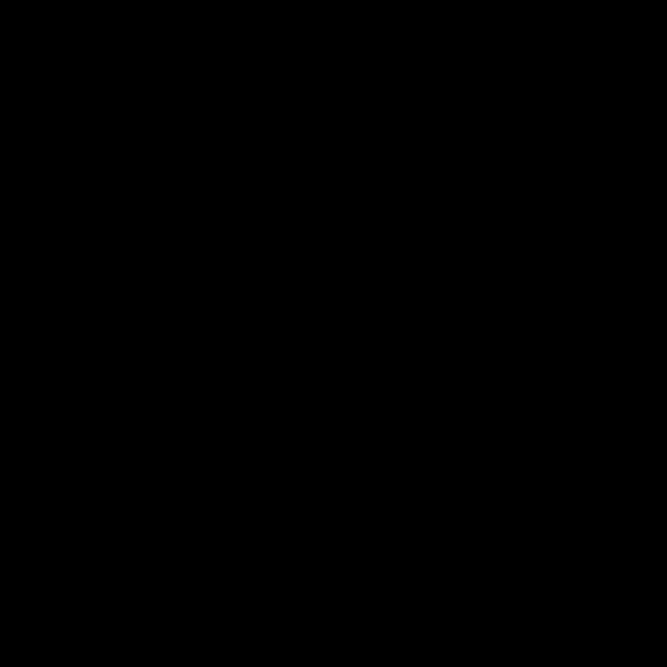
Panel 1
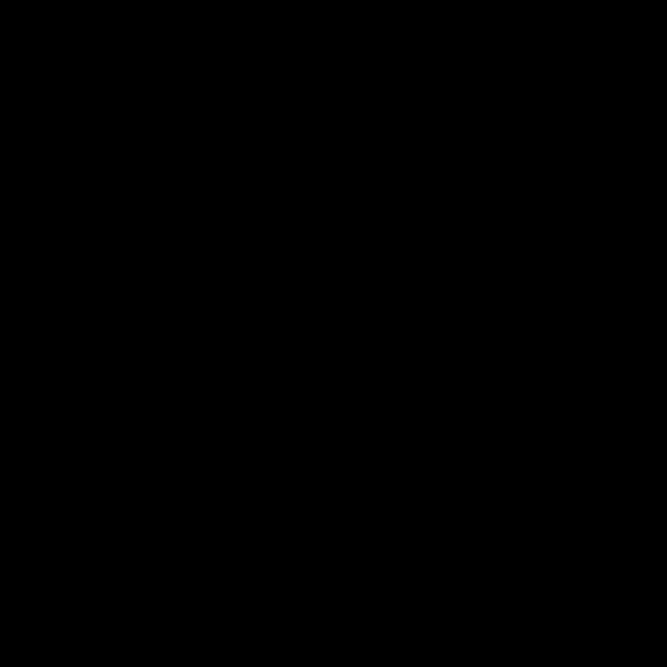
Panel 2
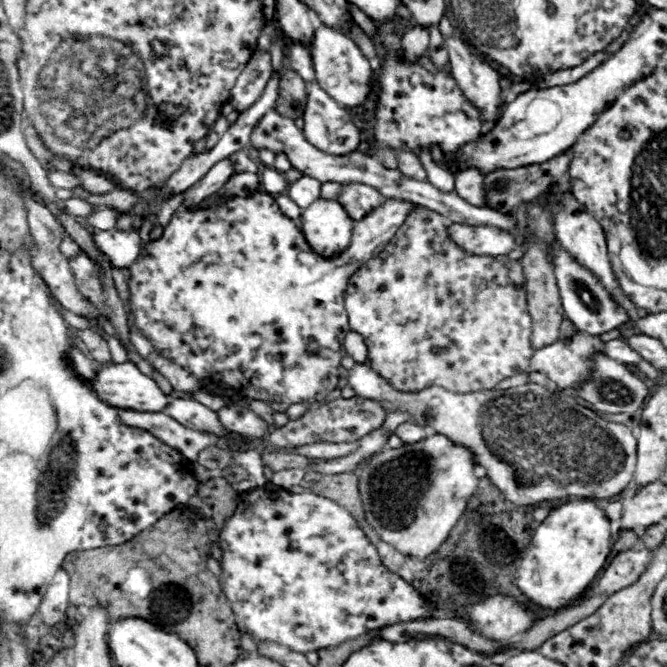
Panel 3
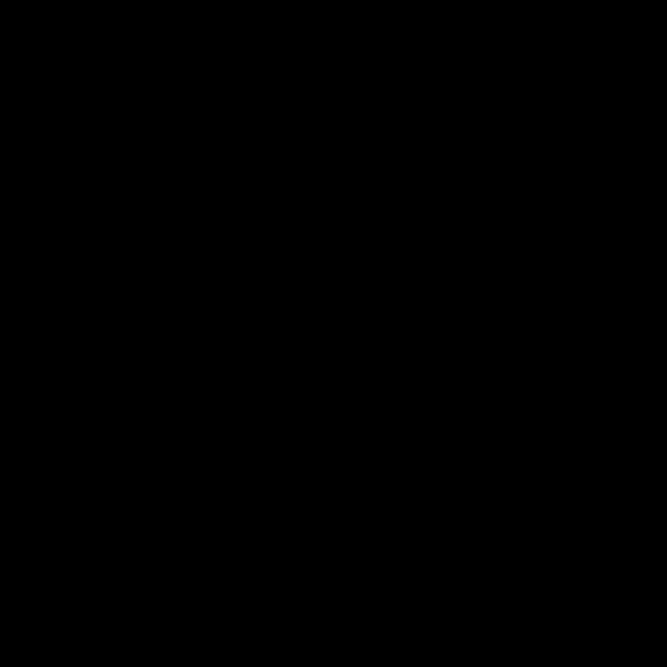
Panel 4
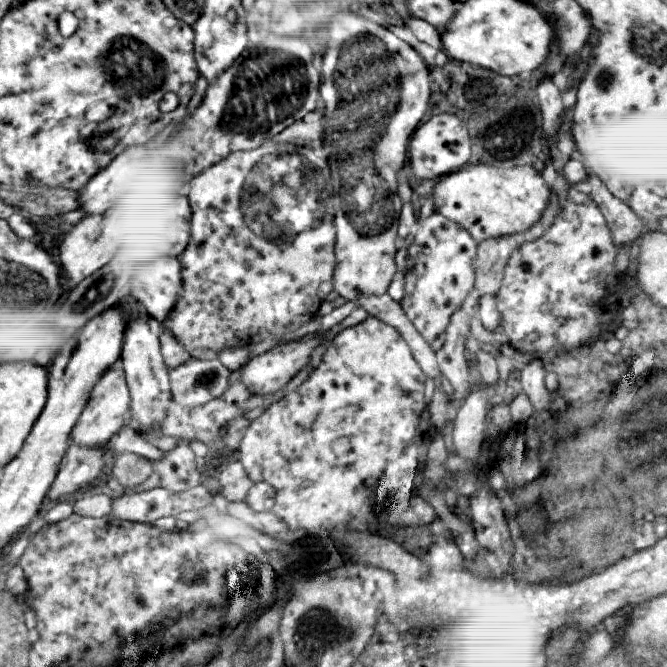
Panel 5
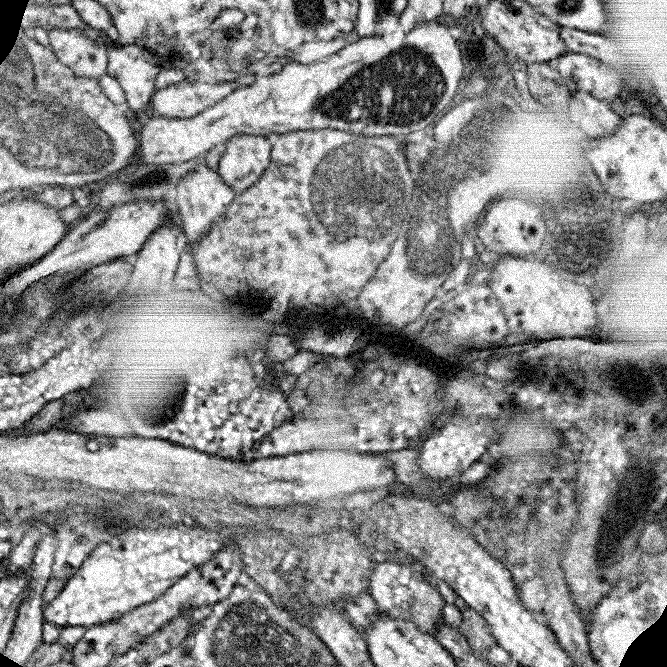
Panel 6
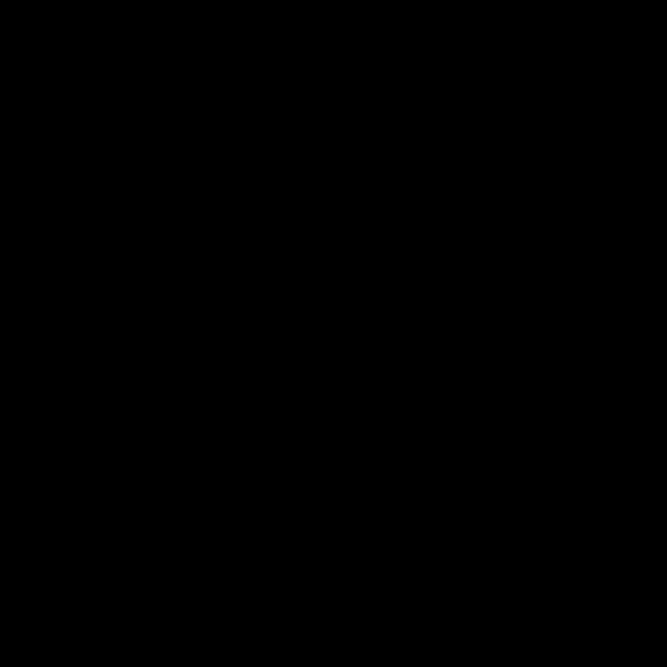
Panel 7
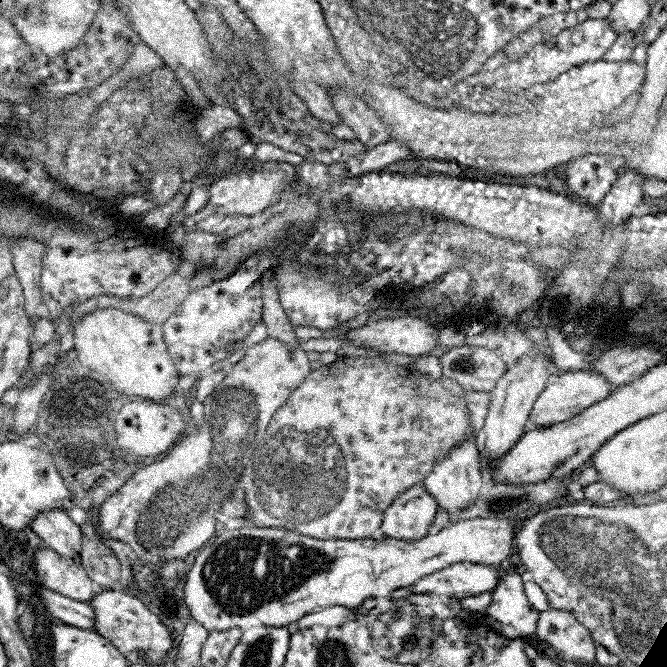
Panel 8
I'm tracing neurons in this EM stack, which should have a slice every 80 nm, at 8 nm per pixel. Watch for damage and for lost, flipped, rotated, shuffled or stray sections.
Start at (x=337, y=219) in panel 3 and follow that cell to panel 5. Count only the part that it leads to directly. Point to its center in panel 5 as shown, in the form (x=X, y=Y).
(x=265, y=373)

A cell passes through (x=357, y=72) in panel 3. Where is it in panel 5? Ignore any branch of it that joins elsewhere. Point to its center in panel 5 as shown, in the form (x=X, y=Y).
(x=107, y=411)

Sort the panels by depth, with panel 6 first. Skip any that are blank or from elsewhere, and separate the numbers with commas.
6, 8, 5, 3

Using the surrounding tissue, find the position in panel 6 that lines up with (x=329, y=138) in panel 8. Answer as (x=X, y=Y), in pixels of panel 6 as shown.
(x=353, y=528)

